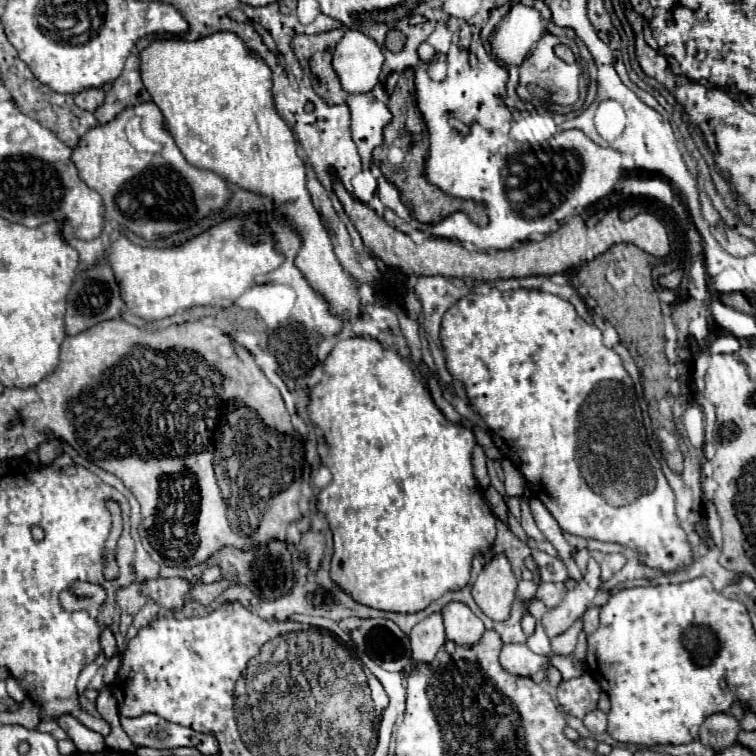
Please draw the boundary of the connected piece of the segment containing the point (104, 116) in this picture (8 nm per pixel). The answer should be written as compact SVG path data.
M130 54L120 78L112 84L112 90L106 94L104 104L94 112L100 124L108 124L114 120L122 110L138 106L142 102L150 102L150 94L146 92L142 78L140 78L140 58Z

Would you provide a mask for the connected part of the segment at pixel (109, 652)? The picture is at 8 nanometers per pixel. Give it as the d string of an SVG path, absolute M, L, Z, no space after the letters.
M104 626L102 628L102 634L100 634L100 644L102 644L102 650L106 654L106 658L114 656L118 650L116 650L116 640L114 640L114 634L110 630L110 626Z

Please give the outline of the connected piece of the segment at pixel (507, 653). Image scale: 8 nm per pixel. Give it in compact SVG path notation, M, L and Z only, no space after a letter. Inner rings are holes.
M504 644L500 654L500 664L510 674L518 676L534 676L542 666L546 658L534 654L526 644Z

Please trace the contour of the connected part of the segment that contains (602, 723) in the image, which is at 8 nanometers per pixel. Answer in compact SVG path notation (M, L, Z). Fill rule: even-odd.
M592 710L588 712L584 718L582 718L584 726L592 732L592 734L600 734L600 732L606 732L606 714L602 710Z

